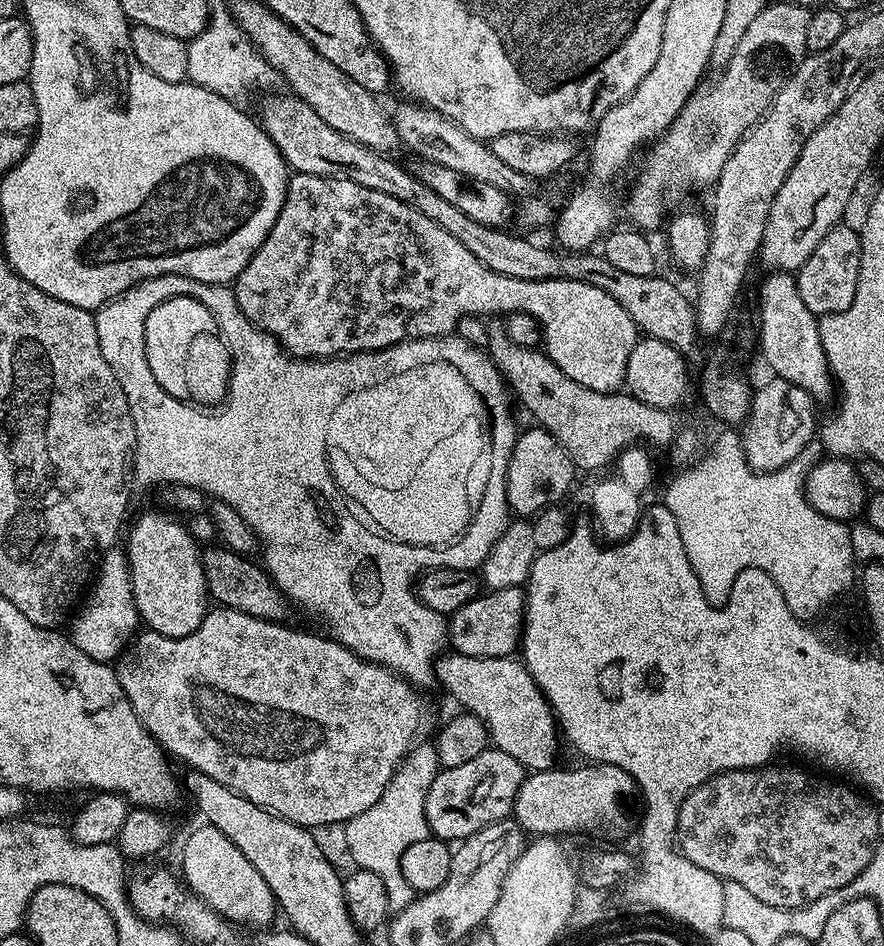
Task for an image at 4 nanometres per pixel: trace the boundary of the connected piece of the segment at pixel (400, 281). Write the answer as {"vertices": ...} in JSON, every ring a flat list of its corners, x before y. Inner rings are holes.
{"vertices":[[301,172,289,175,288,189,286,190,286,198,282,202,282,210,278,214,270,234,266,234,266,242,262,242,262,246,258,246,258,250,252,255,248,265,236,275,234,291,238,306,242,310,242,314,246,314,250,323,261,328,263,332,269,332,275,336,280,347,288,355,301,358,331,358,357,352,377,352,409,338,431,340,437,336,451,336,457,331,461,316,474,315,481,318,496,318,499,317,496,316,499,312,501,314,525,312,533,316,540,324,543,351,547,352,548,357,554,362,554,366,558,366,558,370,562,370,562,374,566,374,566,378,574,378,574,382,578,382,578,386,586,386,586,390,619,392,625,387,626,366,630,362,630,354,638,339,637,326,627,310,621,303,616,302,610,294,606,294,606,290,598,290,598,286,590,286,586,282,574,282,573,280,523,280,522,278,510,278,506,274,498,274,494,270,482,266,482,262,478,262,478,258,474,258,474,254,470,254,470,250,466,250,466,246,462,246,462,242,458,242,458,238,446,234,446,230,442,230,442,226,438,226,438,222,430,222,430,218,426,218,426,214,418,214,418,210,406,206,406,202,398,202,398,198,390,198,390,194,378,194,378,190,358,186,358,182,339,180,333,176,311,176]]}

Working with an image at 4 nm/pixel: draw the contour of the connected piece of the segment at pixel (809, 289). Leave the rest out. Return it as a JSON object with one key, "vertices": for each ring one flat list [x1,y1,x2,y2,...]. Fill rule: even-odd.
{"vertices":[[848,222,835,224,818,242,814,254,806,258,800,271,795,273,798,294,802,294,802,302,806,302,806,310,810,310,819,318,826,314,834,314,846,310,850,302,854,302,854,294,858,290,858,270,862,258,862,246,860,245,860,233]]}

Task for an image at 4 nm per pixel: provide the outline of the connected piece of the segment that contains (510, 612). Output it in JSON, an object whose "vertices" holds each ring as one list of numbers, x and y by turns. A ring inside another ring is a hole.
{"vertices":[[523,587,506,590,488,590,475,596,466,606,451,613,448,625,448,640,457,652,478,658,498,658,512,656,521,647,524,631]]}

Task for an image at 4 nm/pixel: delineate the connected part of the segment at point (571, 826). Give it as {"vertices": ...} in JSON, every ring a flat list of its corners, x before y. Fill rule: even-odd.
{"vertices":[[588,762,583,766,568,769,557,766,525,775,514,809,514,819,525,833,536,838,559,837,560,832,580,832,595,824,612,828,623,822,624,803,637,791,636,781,613,764]]}

